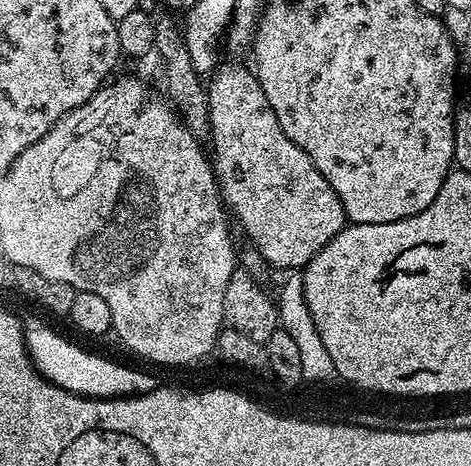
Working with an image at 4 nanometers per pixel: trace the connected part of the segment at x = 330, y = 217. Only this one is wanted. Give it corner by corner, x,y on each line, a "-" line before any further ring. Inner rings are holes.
219,66
209,76
206,87
210,126
208,140
212,152
214,177
218,181
218,189
222,202
233,222
242,226
242,231
254,242
253,250
263,255
274,267
290,267
286,269
302,269
306,264
347,226
348,220
340,205
340,197
324,181
324,177
312,165
312,161
304,153
304,149
296,146
280,129
280,121
276,121
276,113
272,113
272,105
268,105
268,97
264,97
264,89
260,89
258,76
249,66

